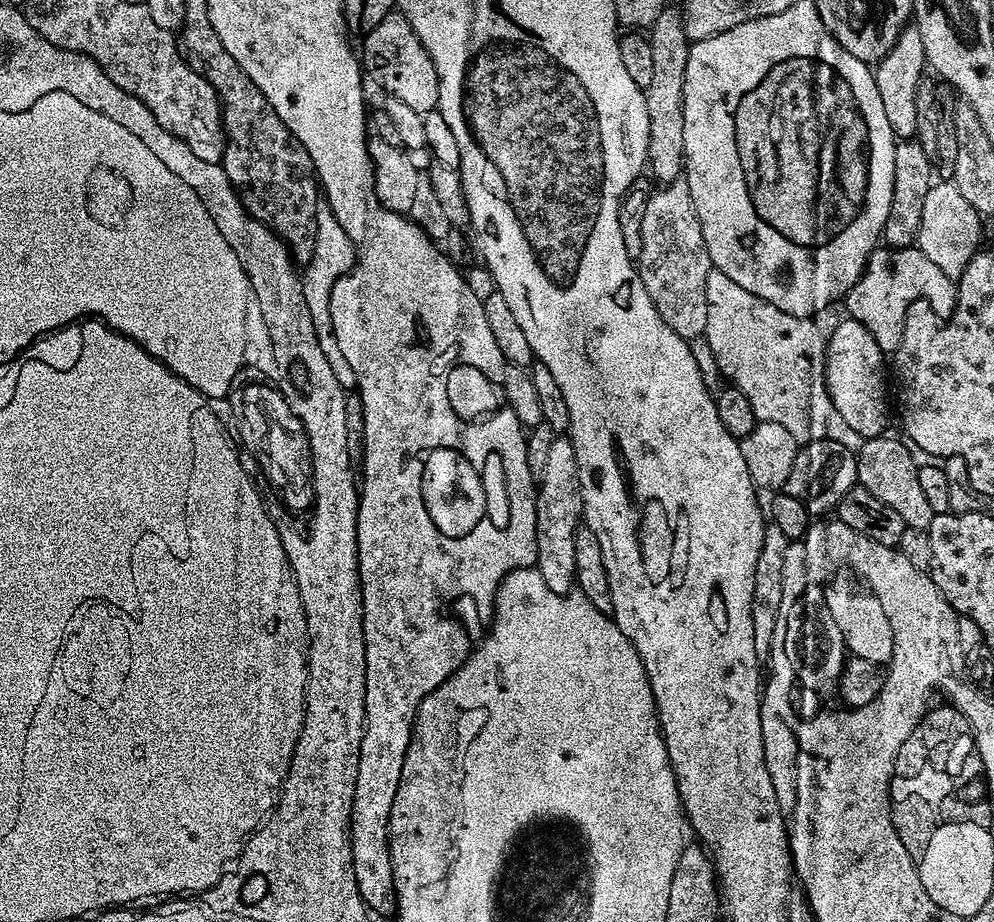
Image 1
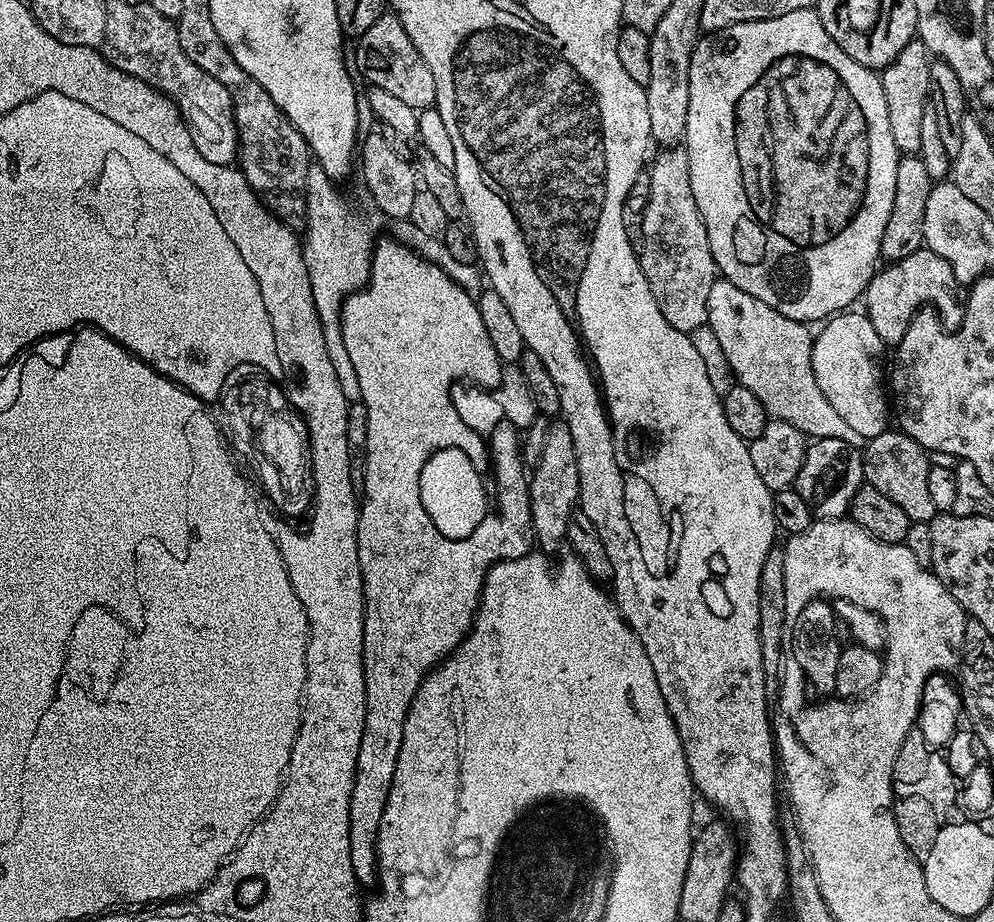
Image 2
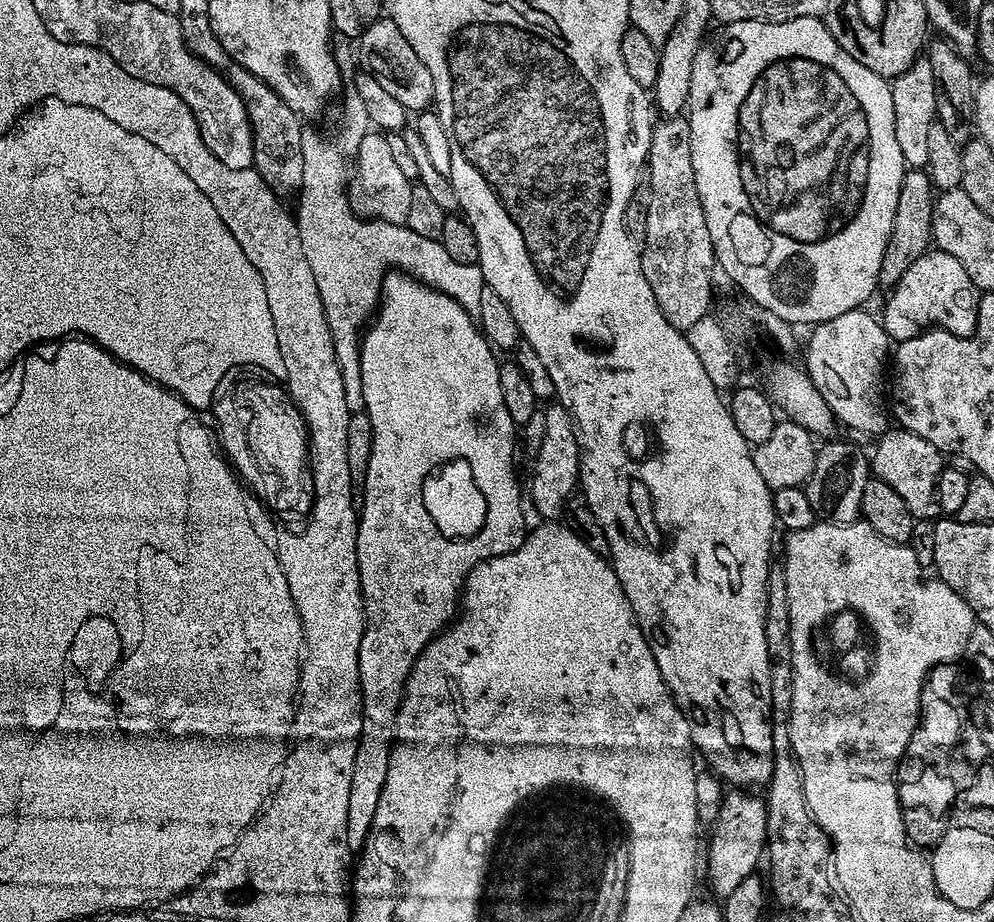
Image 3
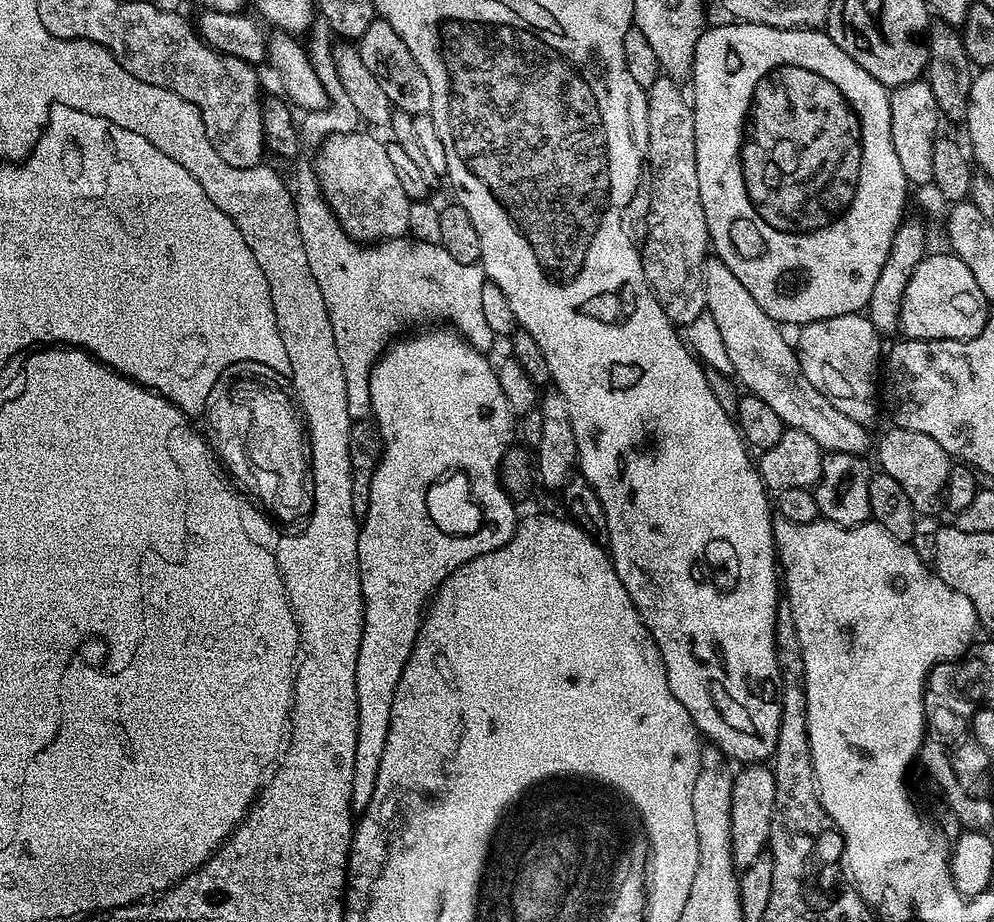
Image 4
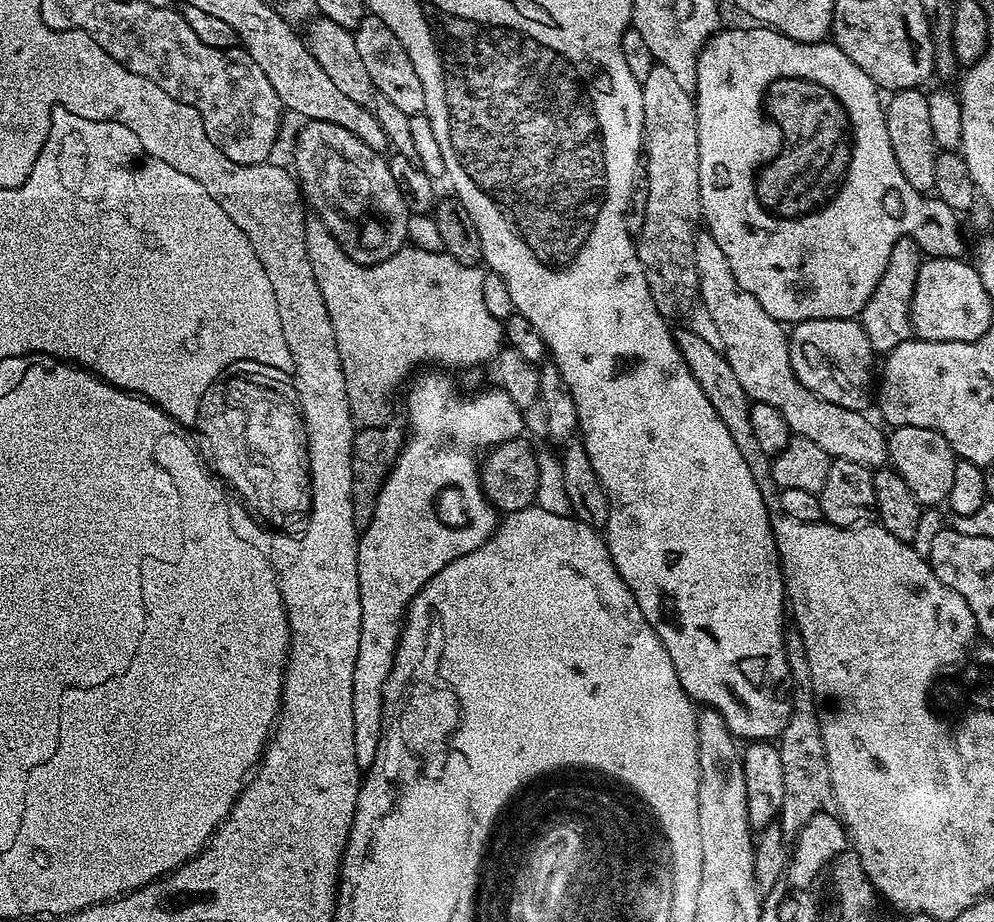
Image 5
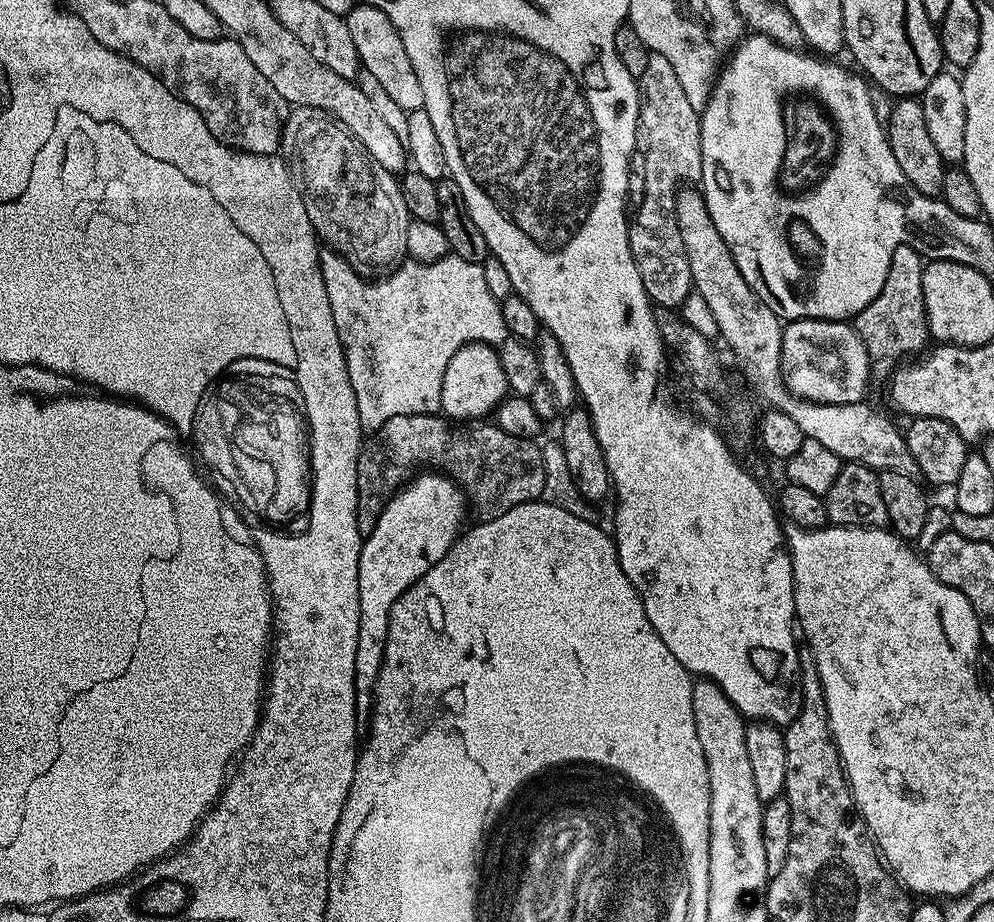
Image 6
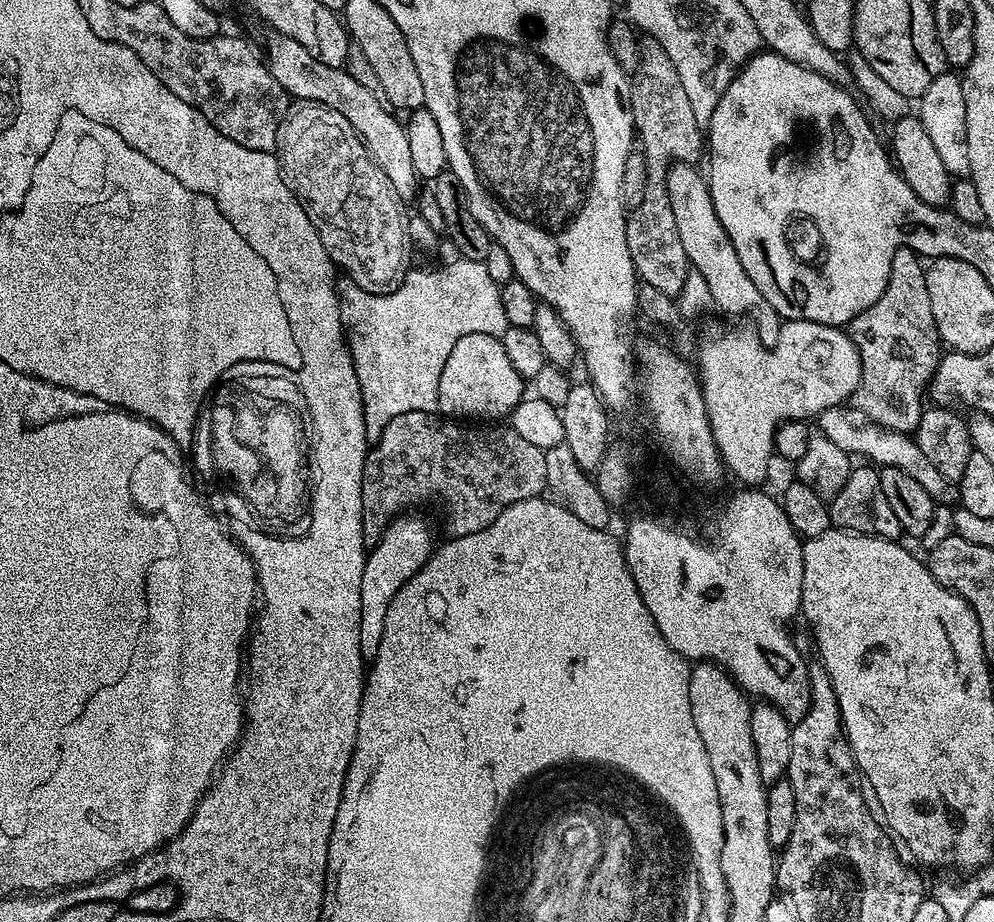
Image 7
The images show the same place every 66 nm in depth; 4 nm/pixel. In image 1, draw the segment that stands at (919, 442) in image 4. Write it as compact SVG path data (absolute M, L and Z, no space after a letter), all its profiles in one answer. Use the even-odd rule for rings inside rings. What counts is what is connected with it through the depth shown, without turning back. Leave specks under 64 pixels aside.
M891 434L865 439L856 452L856 479L859 487L870 490L874 498L886 502L886 506L893 508L910 528L926 530L938 513L930 510L930 502L918 482L918 460L912 457L913 449L903 439L900 440L895 440Z

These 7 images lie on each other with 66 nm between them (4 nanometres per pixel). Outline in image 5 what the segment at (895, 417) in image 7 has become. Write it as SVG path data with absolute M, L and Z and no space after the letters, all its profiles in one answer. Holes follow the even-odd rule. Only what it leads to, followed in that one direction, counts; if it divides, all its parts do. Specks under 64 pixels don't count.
M903 236L890 250L890 258L886 261L886 270L882 270L882 278L878 278L878 286L874 286L874 294L866 302L858 317L864 327L866 338L870 338L873 353L887 354L894 346L902 346L902 342L913 339L912 299L914 298L914 282L918 282L918 270L922 263L922 253L916 242Z

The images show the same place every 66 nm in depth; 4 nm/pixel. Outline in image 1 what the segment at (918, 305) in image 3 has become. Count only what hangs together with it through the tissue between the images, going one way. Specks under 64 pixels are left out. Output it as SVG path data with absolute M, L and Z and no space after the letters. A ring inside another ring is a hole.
M878 246L873 250L872 257L868 259L868 265L864 268L864 273L860 275L860 281L848 291L846 305L848 304L847 315L851 319L857 320L859 324L864 324L870 334L874 334L874 342L885 354L894 354L902 342L902 330L906 326L906 310L916 300L931 300L932 309L941 317L947 318L956 309L956 285L957 281L946 278L926 254L922 254L920 249L913 246L911 248L890 248Z

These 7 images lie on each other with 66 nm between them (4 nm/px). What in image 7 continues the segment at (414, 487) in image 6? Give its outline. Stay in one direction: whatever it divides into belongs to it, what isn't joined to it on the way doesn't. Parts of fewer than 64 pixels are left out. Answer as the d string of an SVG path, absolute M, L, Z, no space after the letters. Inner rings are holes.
M404 514L392 521L380 536L380 541L370 549L364 557L364 585L362 586L362 618L358 622L358 638L360 639L360 654L365 661L372 661L378 654L378 642L382 642L382 626L386 618L386 610L390 606L390 602L394 598L394 594L398 594L398 590L402 590L402 586L410 578L414 578L414 574L418 574L418 570L422 570L422 566L427 562L428 557L434 551L434 543L432 544L432 532L428 529L428 524L422 517L412 514Z

